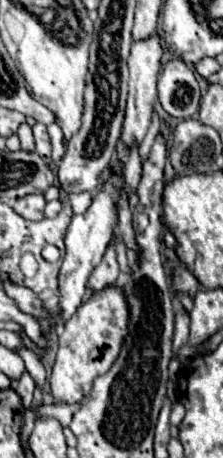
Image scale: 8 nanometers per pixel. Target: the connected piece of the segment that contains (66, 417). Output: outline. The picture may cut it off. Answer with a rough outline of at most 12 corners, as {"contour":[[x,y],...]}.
{"contour":[[82,404],[42,406],[38,416],[56,418],[62,426],[72,422],[72,414]]}

